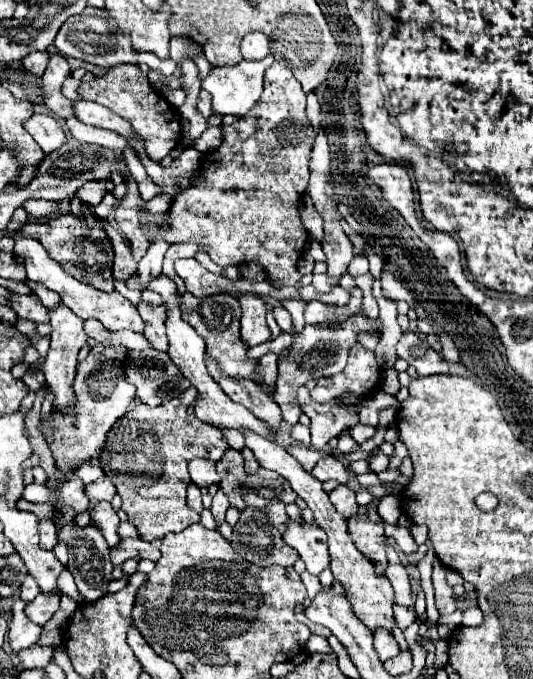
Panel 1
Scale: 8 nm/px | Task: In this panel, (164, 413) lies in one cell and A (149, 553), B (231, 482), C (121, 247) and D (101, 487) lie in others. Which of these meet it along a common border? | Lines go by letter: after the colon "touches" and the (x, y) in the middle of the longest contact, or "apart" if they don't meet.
A: touches (144, 540)
B: touches (223, 454)
C: apart
D: touches (112, 482)

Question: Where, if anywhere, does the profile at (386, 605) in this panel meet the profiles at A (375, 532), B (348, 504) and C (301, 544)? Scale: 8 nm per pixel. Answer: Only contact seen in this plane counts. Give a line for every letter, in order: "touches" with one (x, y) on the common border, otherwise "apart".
A: touches (361, 552)
B: touches (335, 508)
C: touches (326, 541)

